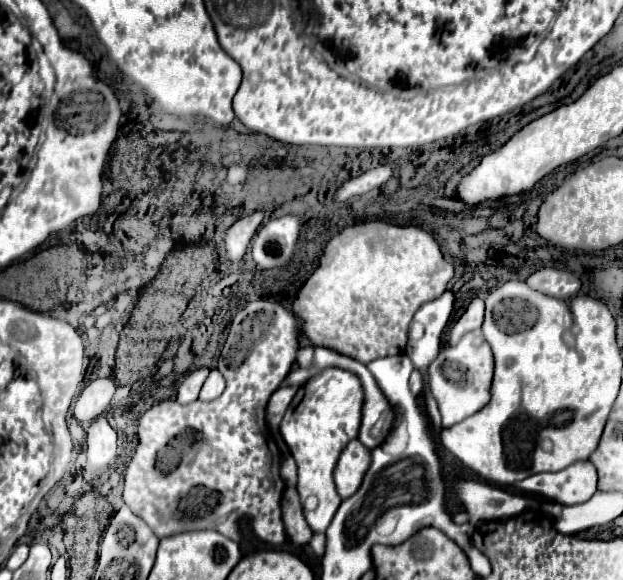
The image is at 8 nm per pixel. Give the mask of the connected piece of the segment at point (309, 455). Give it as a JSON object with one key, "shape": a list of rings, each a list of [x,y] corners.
{"shape":[[[327,369],[297,391],[283,417],[281,435],[297,463],[299,497],[303,503],[309,495],[315,495],[319,501],[315,509],[303,509],[305,521],[313,531],[325,533],[341,503],[333,483],[333,469],[343,447],[359,435],[361,405],[363,389],[359,379],[343,369]]]}

